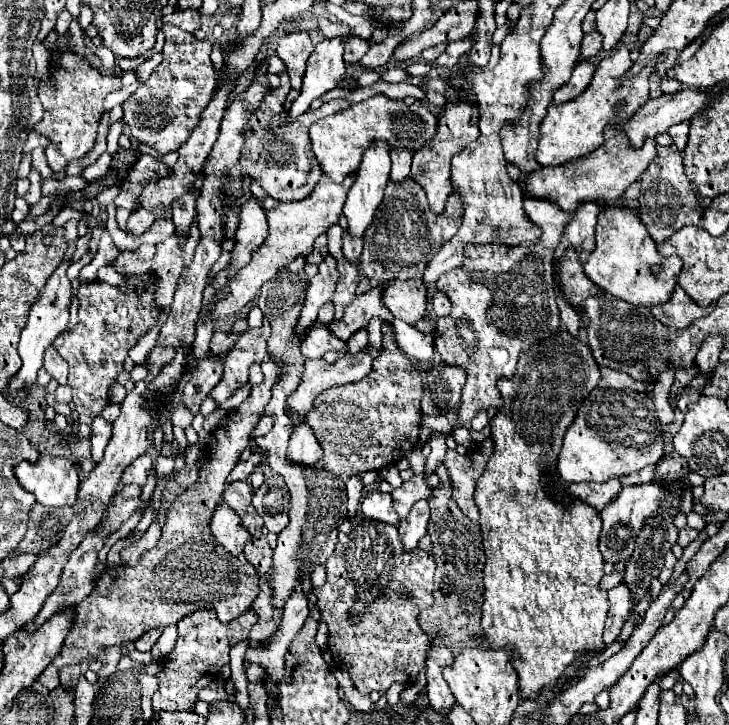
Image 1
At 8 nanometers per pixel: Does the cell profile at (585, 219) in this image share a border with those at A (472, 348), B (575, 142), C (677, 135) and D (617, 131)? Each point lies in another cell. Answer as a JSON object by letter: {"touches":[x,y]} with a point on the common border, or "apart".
{"A":{"touches":[562,233]},"B":"apart","C":"apart","D":{"touches":[585,200]}}

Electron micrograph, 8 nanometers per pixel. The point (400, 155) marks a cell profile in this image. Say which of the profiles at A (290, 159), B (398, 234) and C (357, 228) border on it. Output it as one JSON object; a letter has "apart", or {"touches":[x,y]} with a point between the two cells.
{"A":"apart","B":{"touches":[401,180]},"C":{"touches":[390,164]}}

